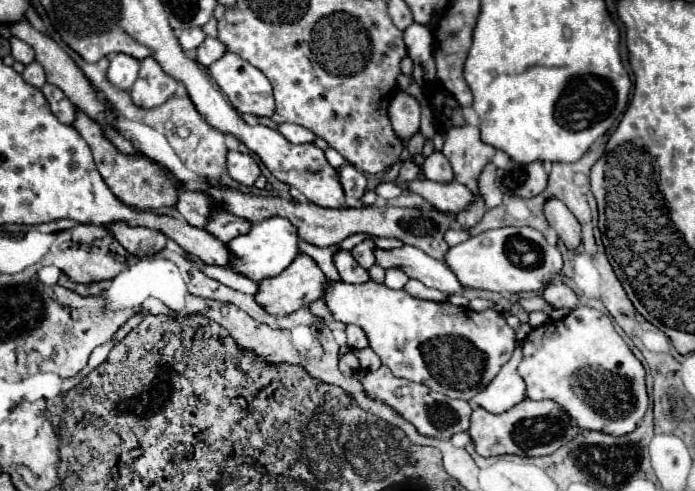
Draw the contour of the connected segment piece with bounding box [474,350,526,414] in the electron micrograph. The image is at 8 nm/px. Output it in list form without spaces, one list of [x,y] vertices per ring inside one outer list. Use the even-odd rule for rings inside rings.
[[[516,350],[514,356],[502,366],[500,374],[492,384],[474,396],[474,400],[492,414],[502,414],[526,398],[526,384],[518,374],[518,364],[522,362],[522,352]]]

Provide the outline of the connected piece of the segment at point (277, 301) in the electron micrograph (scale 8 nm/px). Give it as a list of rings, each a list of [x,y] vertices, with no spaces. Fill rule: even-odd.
[[[300,254],[282,274],[260,282],[260,292],[256,294],[256,302],[260,306],[264,306],[270,314],[282,314],[284,316],[284,314],[292,314],[294,310],[304,308],[310,302],[318,300],[324,290],[326,290],[324,272],[318,268],[318,264],[310,256]]]

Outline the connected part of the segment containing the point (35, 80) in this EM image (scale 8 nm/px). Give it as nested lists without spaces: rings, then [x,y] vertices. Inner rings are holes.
[[[32,62],[32,64],[28,64],[22,76],[24,76],[24,80],[26,80],[28,84],[32,84],[32,86],[36,86],[36,88],[42,88],[42,86],[46,84],[46,76],[44,76],[44,72],[42,72],[42,66],[40,66],[38,62]]]

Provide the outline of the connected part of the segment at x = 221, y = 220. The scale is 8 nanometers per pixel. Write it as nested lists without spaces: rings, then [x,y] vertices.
[[[216,212],[206,226],[206,230],[222,242],[234,240],[234,236],[242,236],[242,234],[250,232],[250,228],[252,228],[252,222],[242,220],[230,212]]]

